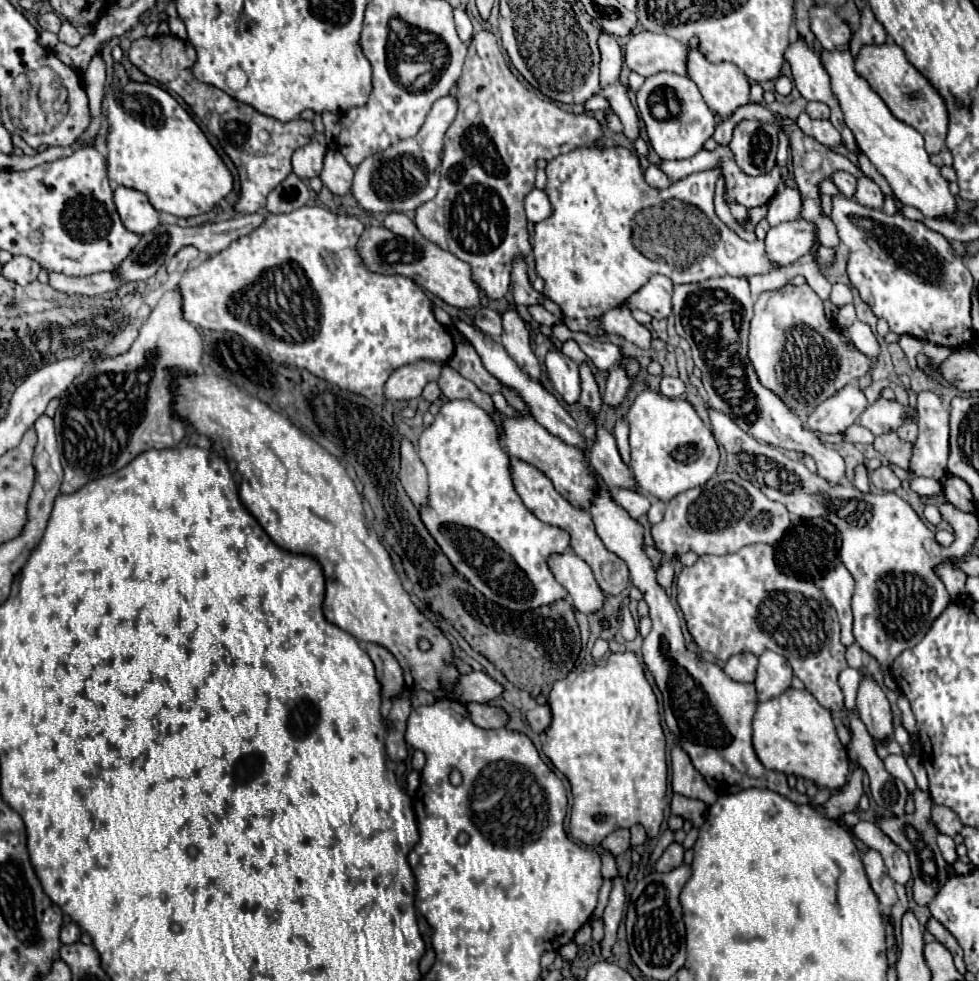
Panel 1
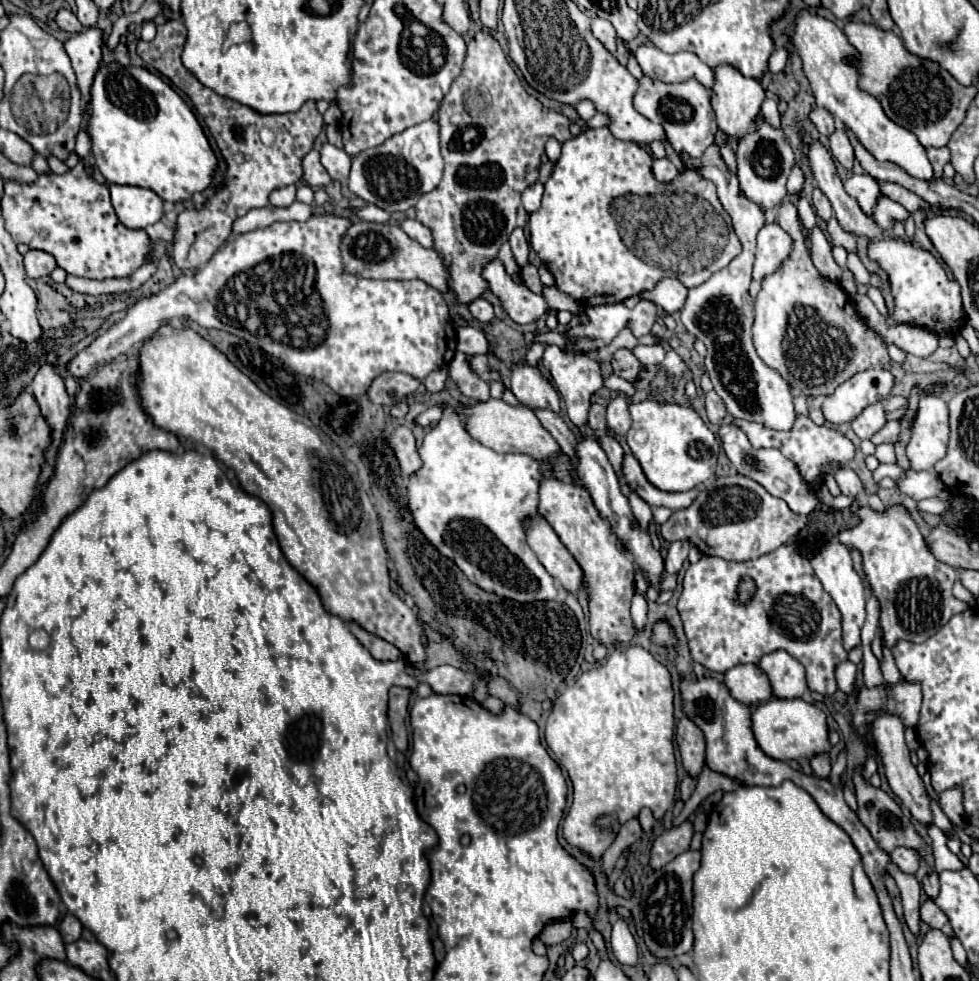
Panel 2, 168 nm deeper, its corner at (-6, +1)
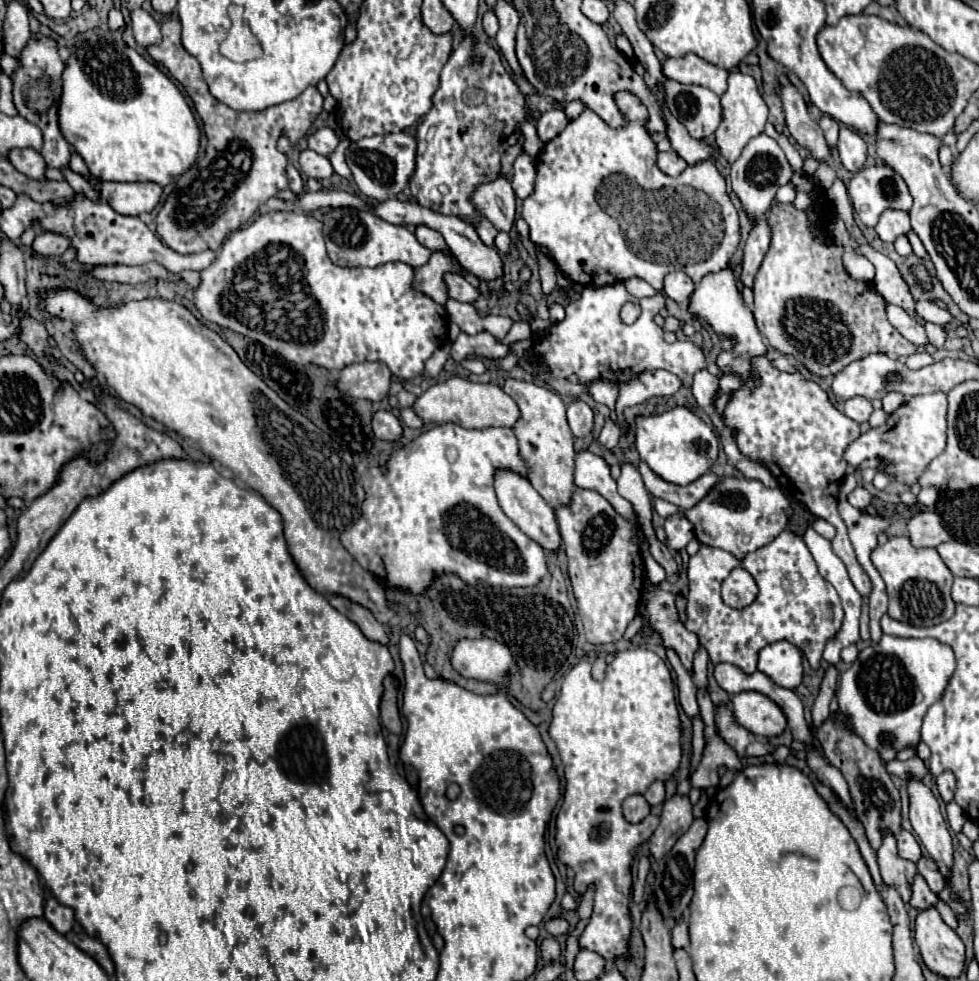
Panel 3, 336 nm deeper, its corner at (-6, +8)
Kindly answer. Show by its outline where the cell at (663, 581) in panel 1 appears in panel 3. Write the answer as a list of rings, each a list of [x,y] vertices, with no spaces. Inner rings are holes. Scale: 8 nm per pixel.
[[[677,511],[675,515],[665,519],[665,533],[667,533],[667,543],[677,551],[685,549],[685,545],[695,537],[693,525],[689,523],[683,511]]]

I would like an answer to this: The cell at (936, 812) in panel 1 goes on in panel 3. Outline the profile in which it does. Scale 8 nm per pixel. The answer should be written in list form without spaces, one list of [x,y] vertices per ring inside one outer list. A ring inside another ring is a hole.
[[[943,771],[939,777],[937,777],[937,789],[943,797],[945,803],[949,803],[953,799],[953,793],[955,793],[955,775],[951,771]]]

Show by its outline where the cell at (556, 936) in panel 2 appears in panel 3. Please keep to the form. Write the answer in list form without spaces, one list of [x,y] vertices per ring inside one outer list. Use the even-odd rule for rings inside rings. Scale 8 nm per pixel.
[[[547,937],[541,941],[541,957],[545,961],[557,961],[561,955],[561,949],[559,949],[559,943],[555,941],[555,937]]]

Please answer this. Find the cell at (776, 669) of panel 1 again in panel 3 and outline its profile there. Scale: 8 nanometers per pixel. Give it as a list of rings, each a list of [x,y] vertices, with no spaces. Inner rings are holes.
[[[789,641],[769,643],[759,651],[757,669],[765,673],[773,683],[785,689],[795,689],[803,679],[801,653]]]

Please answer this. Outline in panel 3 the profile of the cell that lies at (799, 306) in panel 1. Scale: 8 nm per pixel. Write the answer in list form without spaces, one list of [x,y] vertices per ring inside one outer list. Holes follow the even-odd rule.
[[[815,187],[809,197],[811,207],[807,211],[801,211],[791,203],[771,205],[767,219],[773,233],[771,245],[753,285],[753,315],[759,333],[769,341],[769,347],[793,355],[809,371],[821,377],[835,375],[851,361],[871,353],[909,357],[917,347],[887,321],[887,301],[883,295],[873,283],[853,279],[845,271],[841,245],[831,237],[823,241],[817,239],[815,231],[825,231],[825,217],[829,215],[829,201],[823,189]],[[789,301],[791,337],[785,325]]]

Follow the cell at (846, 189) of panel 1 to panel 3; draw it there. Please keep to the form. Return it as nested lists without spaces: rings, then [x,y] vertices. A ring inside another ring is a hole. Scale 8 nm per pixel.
[[[871,165],[861,169],[849,183],[847,187],[849,197],[853,201],[853,207],[859,215],[859,219],[867,225],[867,227],[875,227],[879,221],[879,215],[887,209],[899,209],[899,211],[909,211],[913,205],[913,197],[909,195],[909,189],[905,185],[905,181],[901,179],[901,175],[897,175],[891,167],[887,165]]]

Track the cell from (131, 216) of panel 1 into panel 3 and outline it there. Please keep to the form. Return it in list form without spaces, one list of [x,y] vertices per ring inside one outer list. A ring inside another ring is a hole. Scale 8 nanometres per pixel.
[[[103,183],[101,197],[121,215],[149,213],[159,203],[161,187],[157,183]]]

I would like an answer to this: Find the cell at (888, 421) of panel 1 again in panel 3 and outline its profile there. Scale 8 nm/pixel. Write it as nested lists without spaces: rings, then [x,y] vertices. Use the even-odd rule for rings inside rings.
[[[853,397],[853,399],[847,399],[843,403],[843,413],[847,417],[851,417],[853,421],[857,421],[857,423],[867,421],[871,411],[873,411],[873,407],[871,407],[869,399],[865,399],[865,397]]]

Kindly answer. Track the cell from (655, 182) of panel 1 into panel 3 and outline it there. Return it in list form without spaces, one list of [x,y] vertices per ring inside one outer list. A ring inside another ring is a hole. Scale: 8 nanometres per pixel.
[[[675,151],[659,153],[657,165],[659,165],[659,169],[661,169],[663,173],[667,173],[667,175],[679,175],[679,173],[687,167],[687,163],[685,163]]]

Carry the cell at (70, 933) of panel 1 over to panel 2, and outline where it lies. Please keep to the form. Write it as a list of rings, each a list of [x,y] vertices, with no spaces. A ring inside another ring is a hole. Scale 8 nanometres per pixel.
[[[67,914],[67,916],[59,922],[59,932],[61,932],[65,944],[79,940],[79,938],[81,938],[81,930],[83,930],[83,926],[81,926],[81,922],[79,922],[73,914]]]

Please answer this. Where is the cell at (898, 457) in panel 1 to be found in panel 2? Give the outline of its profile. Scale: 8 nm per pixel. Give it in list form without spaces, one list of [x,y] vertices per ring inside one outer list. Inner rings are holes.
[[[889,420],[873,438],[871,438],[871,442],[875,444],[875,446],[879,446],[879,444],[883,444],[883,442],[895,442],[897,440],[897,436],[899,436],[899,422],[897,420]]]

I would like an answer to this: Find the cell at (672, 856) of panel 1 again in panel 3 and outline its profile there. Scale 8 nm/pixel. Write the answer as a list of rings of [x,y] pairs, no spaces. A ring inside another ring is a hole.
[[[675,793],[671,799],[663,803],[661,823],[649,839],[651,855],[655,859],[661,859],[673,847],[673,843],[689,829],[691,823],[693,823],[693,813],[689,797]]]

